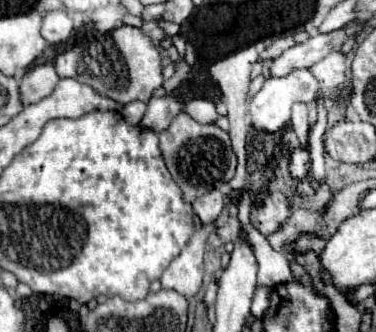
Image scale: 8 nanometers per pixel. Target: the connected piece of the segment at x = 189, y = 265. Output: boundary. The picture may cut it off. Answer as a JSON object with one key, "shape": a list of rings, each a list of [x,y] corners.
{"shape":[[[225,208],[221,218],[217,218],[217,222],[201,224],[199,228],[195,228],[195,234],[189,240],[189,244],[185,246],[185,250],[181,250],[181,254],[165,268],[165,272],[161,276],[163,288],[171,288],[171,290],[183,294],[185,298],[191,298],[199,292],[199,288],[203,284],[203,246],[205,246],[205,240],[209,236],[209,232],[223,226],[227,222],[227,218],[230,218],[230,215],[227,214],[227,208]]]}

